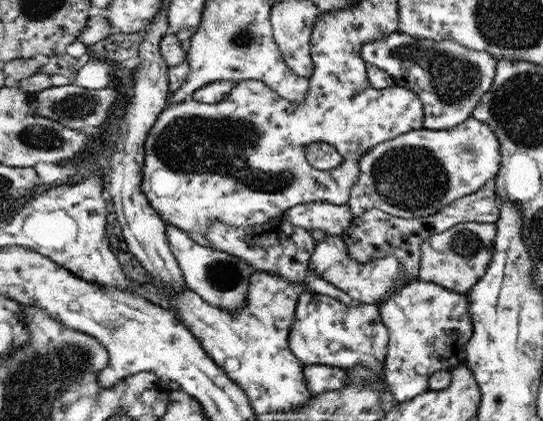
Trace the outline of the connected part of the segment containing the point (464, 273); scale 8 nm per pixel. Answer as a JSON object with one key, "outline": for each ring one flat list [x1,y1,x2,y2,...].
{"outline":[[464,222,429,238,420,249,418,278,435,282,447,290,456,291,457,294,467,294,484,276,492,262,496,234,495,223]]}

